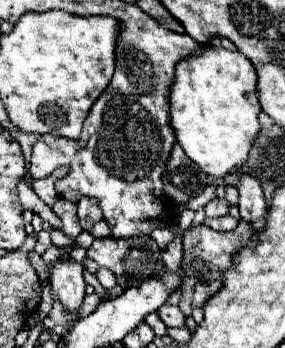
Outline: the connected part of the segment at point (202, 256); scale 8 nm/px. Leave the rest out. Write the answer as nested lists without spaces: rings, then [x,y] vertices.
[[[240,219],[236,229],[220,233],[214,231],[206,225],[196,225],[188,231],[182,233],[182,245],[184,245],[184,259],[182,259],[182,267],[184,267],[184,277],[180,283],[180,311],[190,317],[194,309],[200,309],[208,303],[208,299],[212,295],[216,295],[222,289],[222,279],[228,267],[232,267],[234,263],[234,255],[242,249],[248,247],[254,241],[254,235],[258,231],[252,227],[252,223]]]

